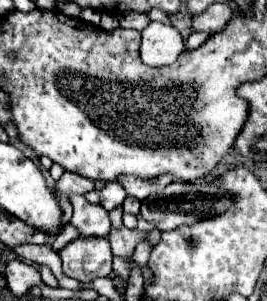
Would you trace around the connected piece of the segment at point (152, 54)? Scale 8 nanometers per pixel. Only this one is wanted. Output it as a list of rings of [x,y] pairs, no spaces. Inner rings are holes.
[[[150,22],[142,30],[140,58],[148,66],[168,66],[184,50],[184,40],[180,32],[162,22]]]

